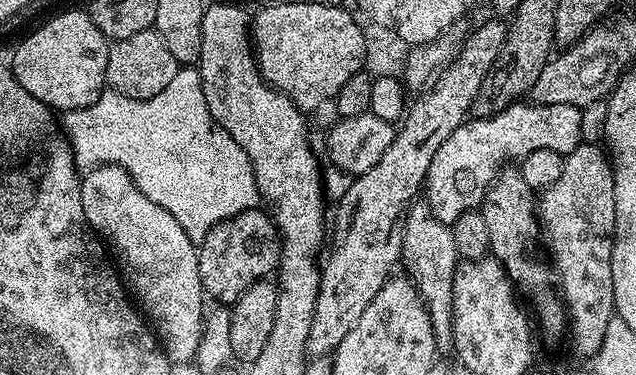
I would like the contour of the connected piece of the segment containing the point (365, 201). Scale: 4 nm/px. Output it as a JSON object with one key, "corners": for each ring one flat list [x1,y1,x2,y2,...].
{"corners":[[492,16,492,19,482,23,470,38,461,43,457,56,445,71,441,72,430,87,427,87,415,103,409,105,406,115,401,121,400,127,395,131,393,142,385,150,376,166,364,174,355,177,350,188,344,194,342,200,337,201,338,213,332,216,332,236,334,232,334,245,330,248,330,257,326,264,320,268,320,286,316,294,316,310,312,314,312,330,308,330,307,353,314,358,322,358,333,353,334,349,344,342,348,330,360,322,360,314,368,310,368,302,376,298,376,294,391,279,394,267,399,267,402,258,402,235,406,229,406,214,412,203,417,199,417,192,421,191,425,183,428,166,435,157,436,150,440,148,448,135,452,134,459,125,465,123,468,110,483,89,485,79,501,57,503,44,507,38,509,23,500,16]]}

